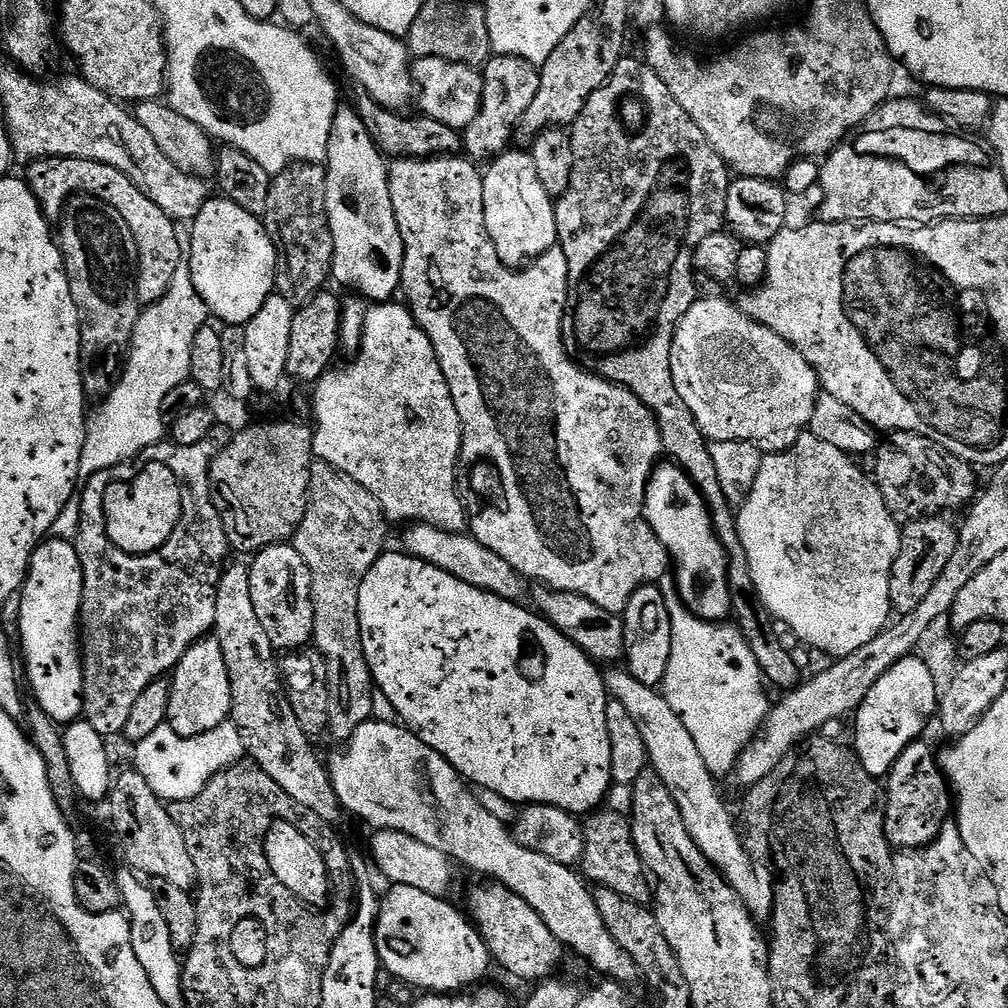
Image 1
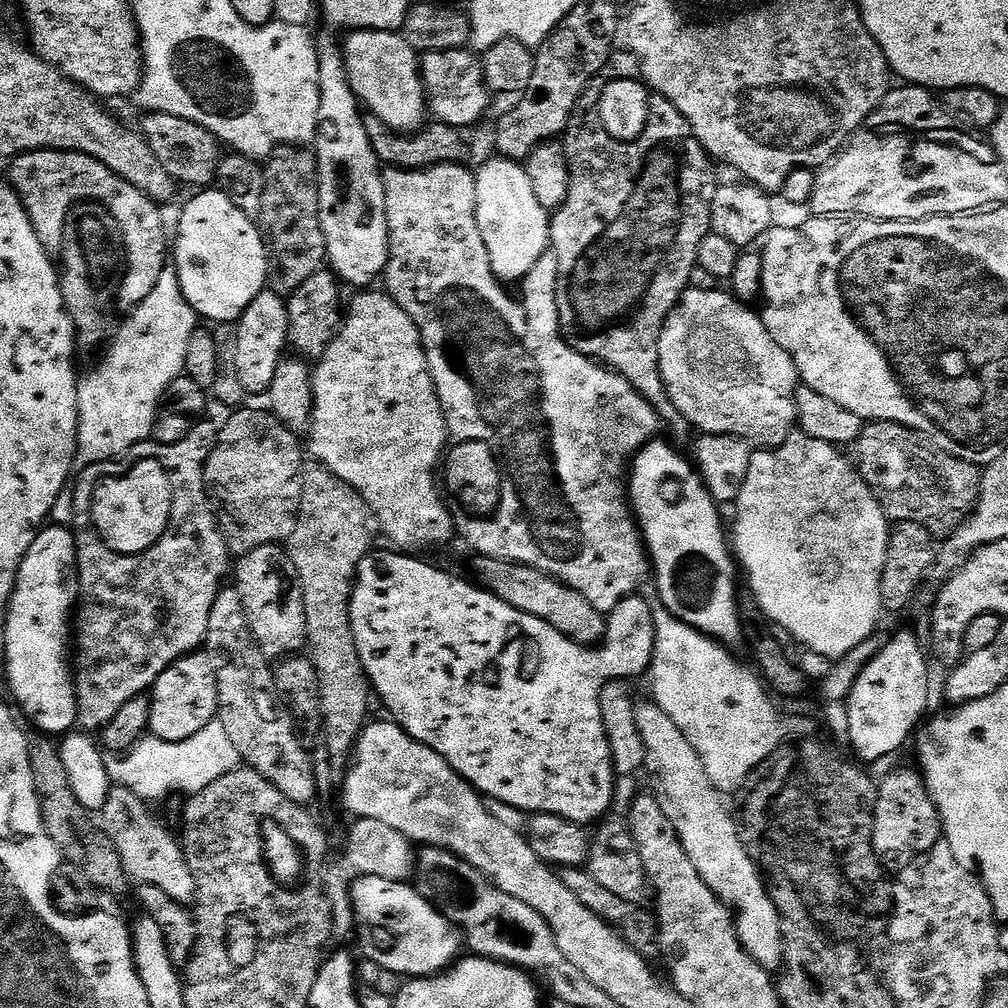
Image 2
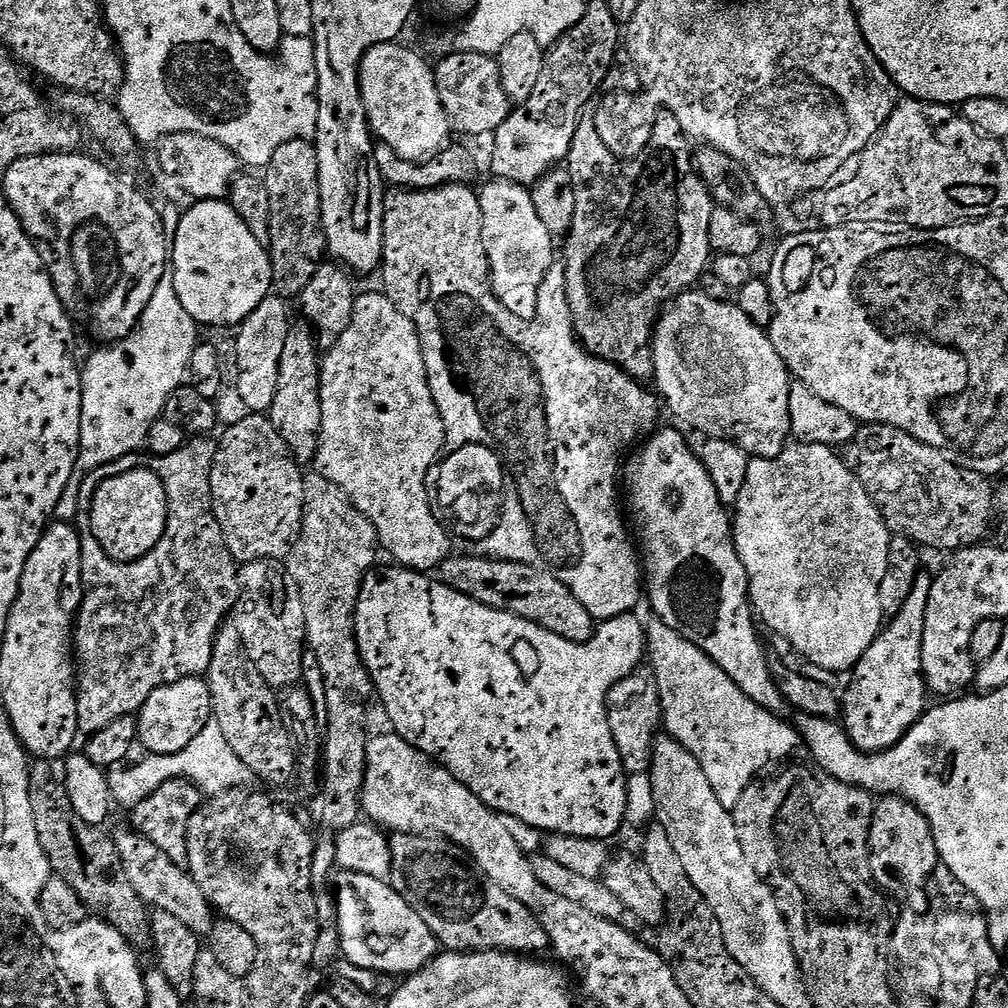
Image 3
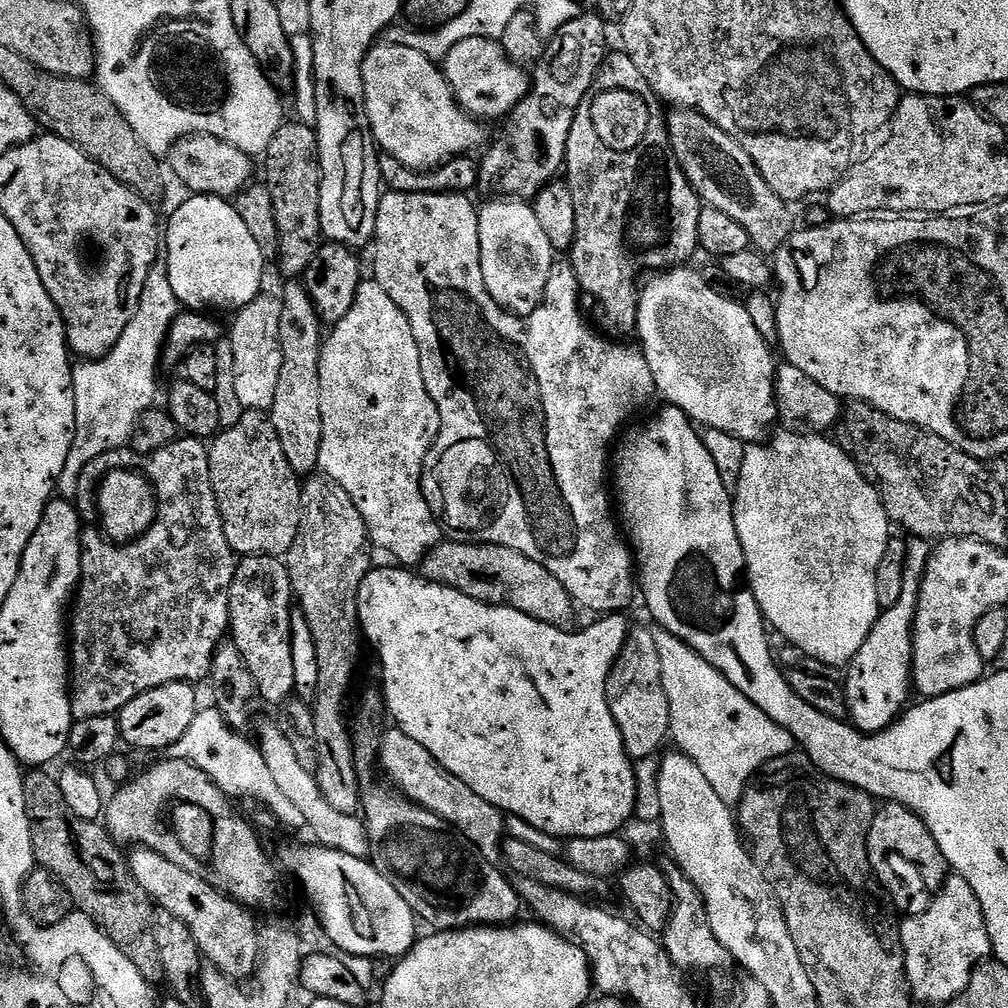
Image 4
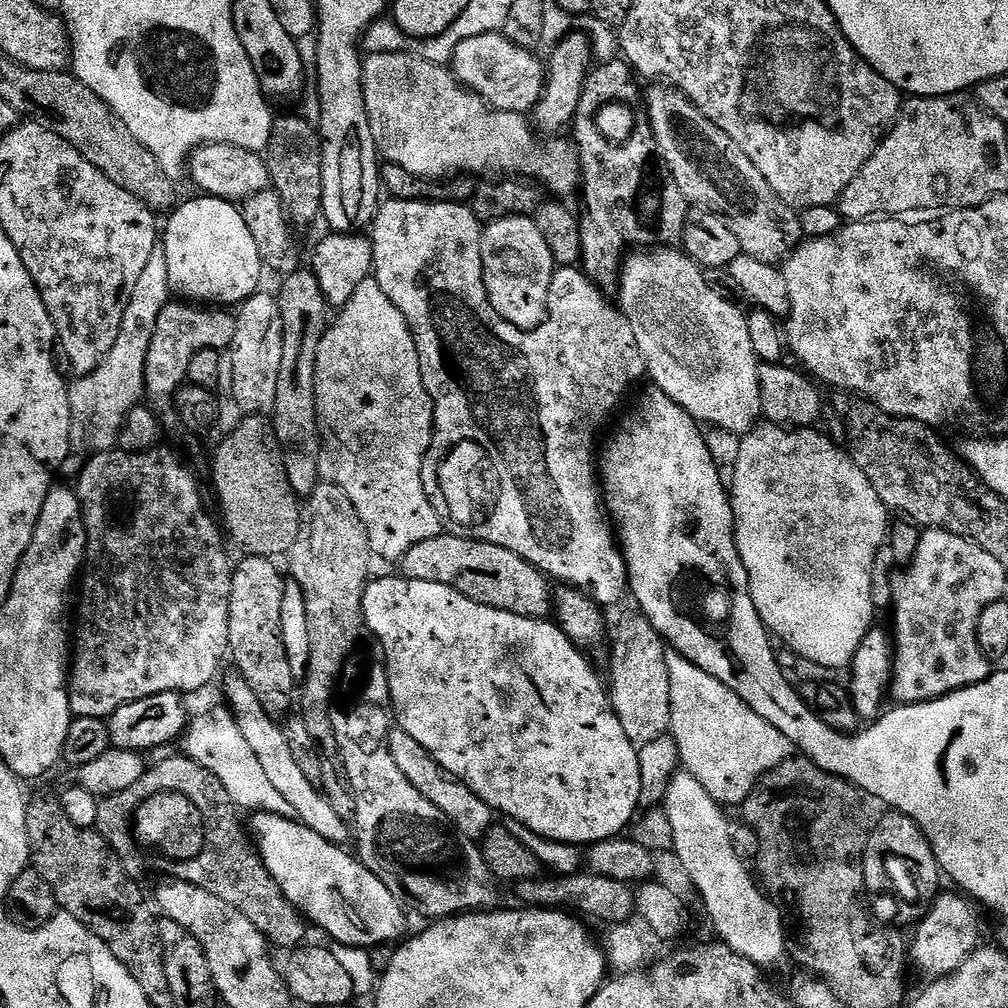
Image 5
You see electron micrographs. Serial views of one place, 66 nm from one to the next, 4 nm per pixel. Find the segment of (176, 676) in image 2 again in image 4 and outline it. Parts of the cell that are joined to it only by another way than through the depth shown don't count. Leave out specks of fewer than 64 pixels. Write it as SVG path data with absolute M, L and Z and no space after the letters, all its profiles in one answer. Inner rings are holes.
M176 680L173 684L158 686L134 698L118 713L119 730L123 743L132 748L149 748L156 752L176 744L188 731L193 731L196 723L198 704L196 692L191 683Z

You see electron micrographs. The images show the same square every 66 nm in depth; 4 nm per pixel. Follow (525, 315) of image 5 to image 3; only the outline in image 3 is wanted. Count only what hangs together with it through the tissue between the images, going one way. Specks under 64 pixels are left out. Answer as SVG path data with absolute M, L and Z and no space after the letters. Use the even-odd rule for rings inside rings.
M492 178L484 189L479 189L478 195L492 287L497 293L505 294L518 291L523 284L539 285L554 261L554 234L538 214L531 191L512 180Z

